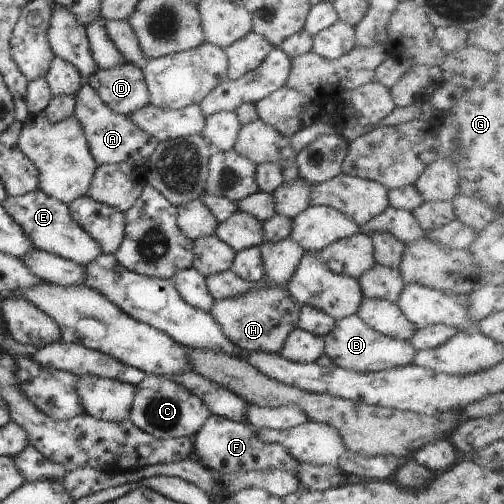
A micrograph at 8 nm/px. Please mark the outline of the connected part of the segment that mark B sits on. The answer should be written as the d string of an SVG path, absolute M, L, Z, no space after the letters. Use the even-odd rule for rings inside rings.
M357 314L336 320L332 332L323 339L326 344L323 354L331 360L331 364L362 374L408 366L413 364L416 356L416 350L410 342L384 336L377 330L371 329Z

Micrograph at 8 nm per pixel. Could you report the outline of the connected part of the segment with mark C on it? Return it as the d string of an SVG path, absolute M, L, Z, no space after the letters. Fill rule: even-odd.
M148 375L135 388L129 419L136 428L151 434L158 440L172 440L172 438L192 440L193 436L204 426L204 422L213 415L200 397L194 396L184 386L172 382L165 375Z

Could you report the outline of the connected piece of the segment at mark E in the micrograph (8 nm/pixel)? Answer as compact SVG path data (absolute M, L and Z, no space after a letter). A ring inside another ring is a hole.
M40 189L23 194L22 196L7 196L4 202L1 202L4 210L20 225L24 230L24 234L28 236L28 240L32 241L32 246L56 256L65 258L86 266L88 262L96 260L102 250L96 244L96 240L92 240L92 236L88 236L86 232L70 214L68 203L63 203L53 196L48 196Z

